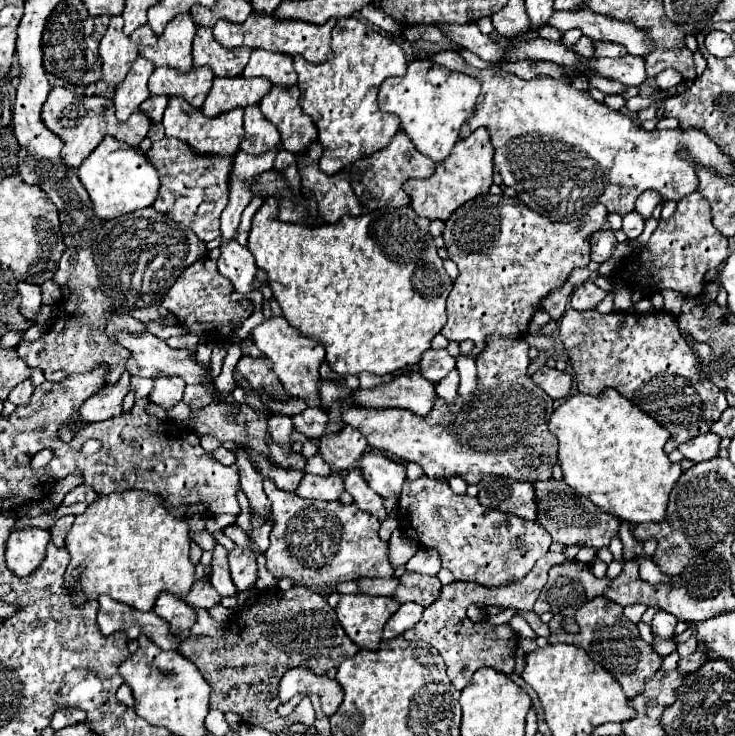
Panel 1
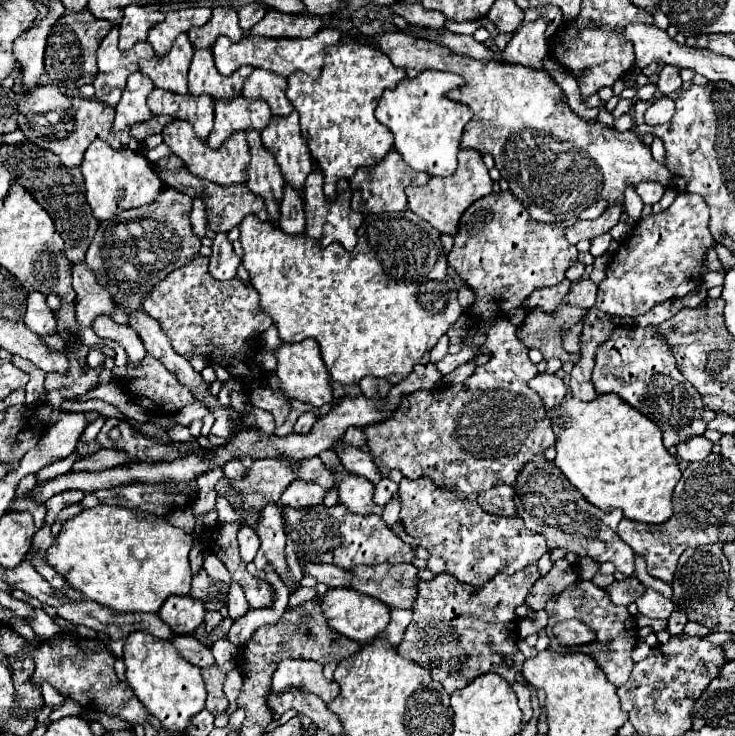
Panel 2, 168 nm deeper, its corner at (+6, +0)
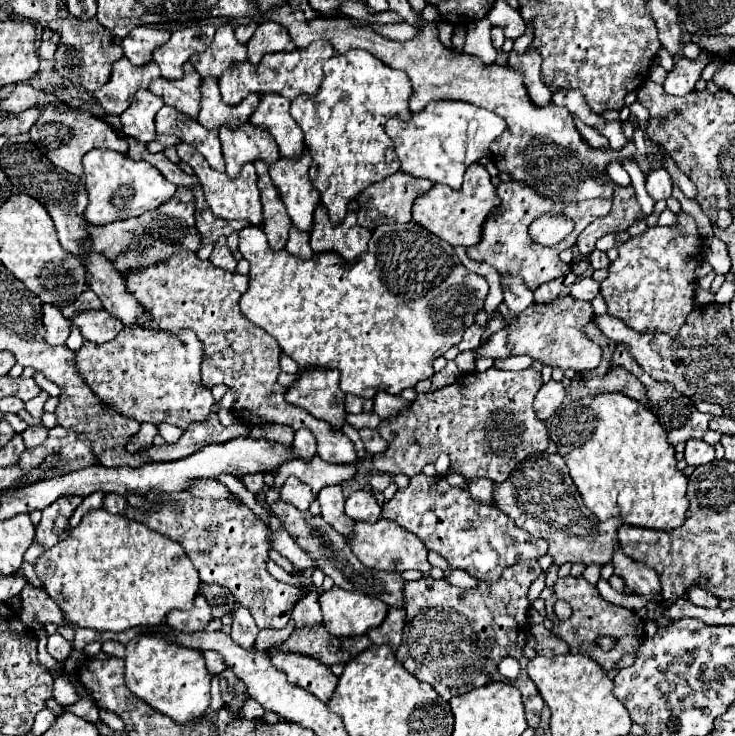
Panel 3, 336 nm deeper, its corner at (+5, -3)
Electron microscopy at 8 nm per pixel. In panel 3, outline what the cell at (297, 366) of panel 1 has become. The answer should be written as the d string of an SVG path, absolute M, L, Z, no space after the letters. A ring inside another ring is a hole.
M300 369L298 379L286 389L284 399L306 409L316 419L324 419L332 429L344 425L344 391L340 389L340 371L334 369Z

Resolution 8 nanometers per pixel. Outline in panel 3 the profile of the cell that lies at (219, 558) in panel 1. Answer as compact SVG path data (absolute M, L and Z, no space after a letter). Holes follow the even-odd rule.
M238 607L236 613L232 615L232 633L230 637L246 649L254 649L254 641L258 635L258 625L254 623L254 617L250 615L250 611L246 611L246 607Z

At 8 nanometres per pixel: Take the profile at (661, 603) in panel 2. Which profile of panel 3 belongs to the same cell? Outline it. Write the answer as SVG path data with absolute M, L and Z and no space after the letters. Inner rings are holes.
M620 549L616 551L612 563L614 573L620 575L636 595L646 597L646 601L656 601L656 597L660 597L660 579L654 569L634 563L630 557L622 555Z

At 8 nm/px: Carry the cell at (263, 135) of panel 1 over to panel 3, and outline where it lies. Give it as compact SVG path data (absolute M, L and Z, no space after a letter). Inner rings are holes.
M254 161L254 167L258 173L258 189L260 189L262 215L264 215L262 229L266 231L268 243L272 249L284 249L288 239L288 229L292 225L290 217L286 215L286 209L278 199L278 189L274 187L268 175L268 165L262 161Z

